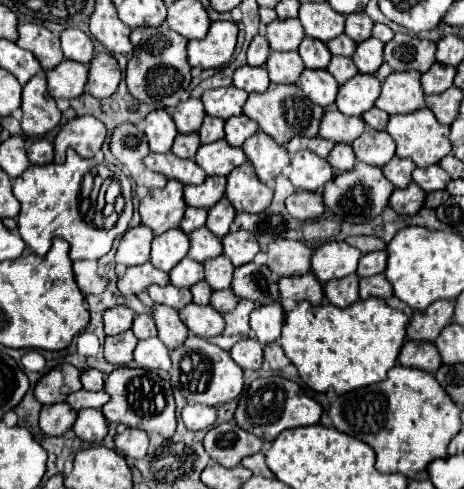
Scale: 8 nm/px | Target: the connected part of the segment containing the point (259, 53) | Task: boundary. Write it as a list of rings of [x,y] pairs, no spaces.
[[[255,36],[249,50],[247,50],[247,64],[249,66],[263,66],[267,56],[269,56],[271,48],[269,48],[269,42],[265,36]]]

